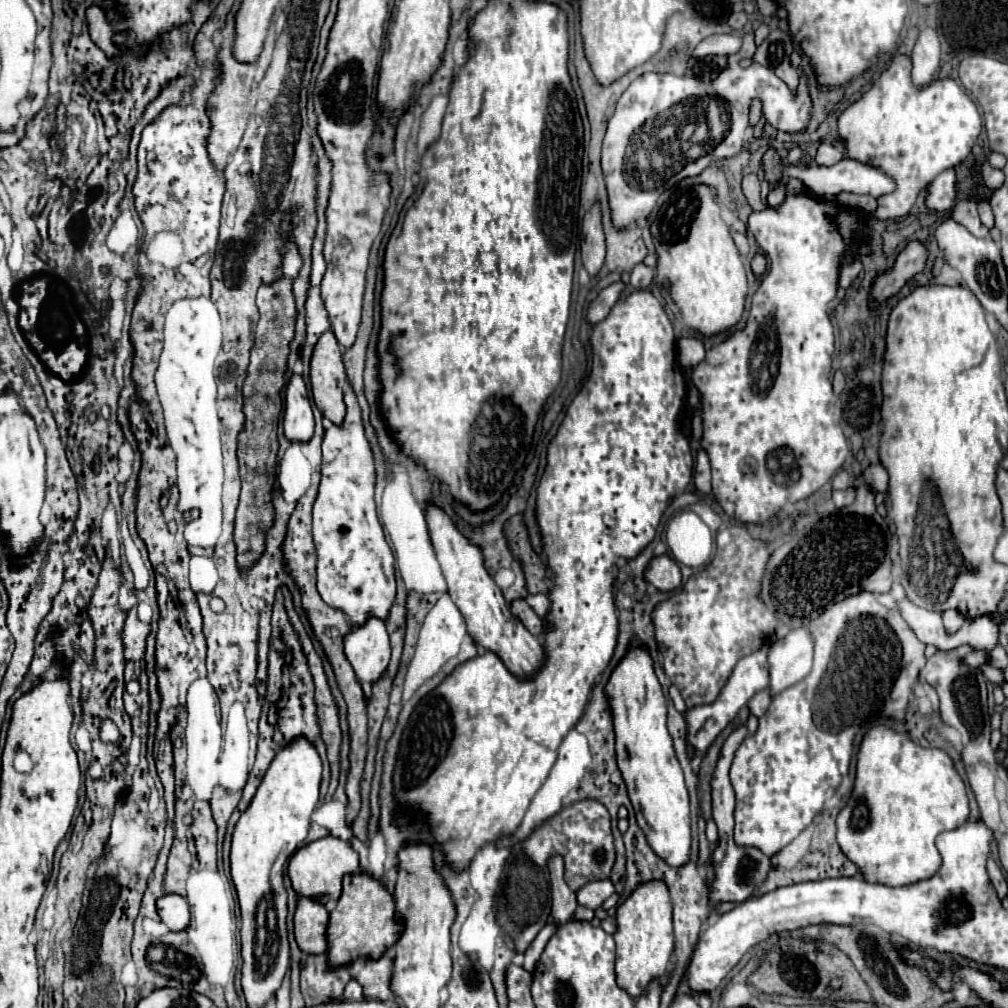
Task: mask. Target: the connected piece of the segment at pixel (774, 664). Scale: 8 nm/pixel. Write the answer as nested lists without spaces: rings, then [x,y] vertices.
[[[796,627],[786,637],[778,639],[768,655],[772,695],[778,695],[786,687],[802,681],[812,669],[812,657],[814,639],[808,627]]]

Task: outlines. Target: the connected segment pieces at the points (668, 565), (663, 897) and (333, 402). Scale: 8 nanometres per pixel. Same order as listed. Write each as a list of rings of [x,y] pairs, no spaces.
[[[664,553],[660,557],[654,557],[646,567],[646,581],[660,591],[672,591],[680,585],[682,573],[678,563],[668,553]]]
[[[656,879],[652,883],[640,883],[640,887],[636,887],[630,897],[618,905],[614,941],[618,983],[632,997],[638,997],[652,979],[664,977],[674,951],[672,899],[664,881]]]
[[[326,331],[314,353],[310,363],[310,381],[312,381],[312,395],[316,407],[322,411],[326,419],[340,427],[346,415],[344,403],[344,385],[346,385],[346,367],[342,361],[342,351],[338,347],[336,337],[332,331]]]

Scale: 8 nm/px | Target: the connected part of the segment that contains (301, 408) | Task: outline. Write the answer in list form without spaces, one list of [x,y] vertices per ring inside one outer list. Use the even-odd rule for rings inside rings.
[[[292,375],[284,399],[284,435],[290,441],[308,443],[314,437],[314,413],[302,377]]]

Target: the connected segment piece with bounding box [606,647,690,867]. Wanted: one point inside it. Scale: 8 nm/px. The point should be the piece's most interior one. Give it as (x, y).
(655, 783)

